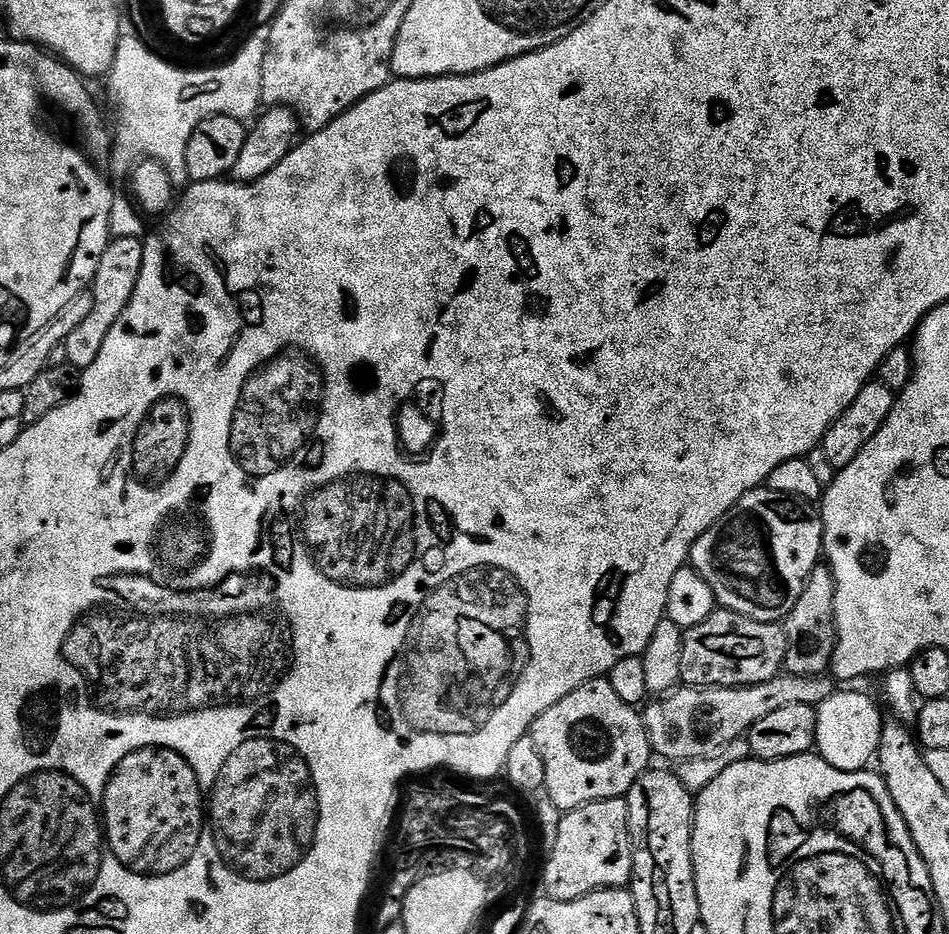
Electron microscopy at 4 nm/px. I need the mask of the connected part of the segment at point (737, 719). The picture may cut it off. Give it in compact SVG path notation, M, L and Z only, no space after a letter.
M781 674L770 678L770 682L758 682L737 688L677 686L659 698L649 699L642 715L653 753L657 757L665 756L668 760L674 760L673 762L681 762L715 756L728 743L743 737L748 729L754 726L754 722L758 722L761 718L767 718L771 713L783 710L786 706L799 704L817 706L826 702L833 691L834 680L828 674L822 676Z

